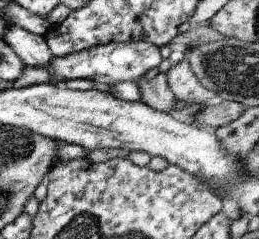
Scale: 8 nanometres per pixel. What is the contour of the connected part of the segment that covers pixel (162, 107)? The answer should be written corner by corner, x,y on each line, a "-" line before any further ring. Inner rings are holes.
157,73
150,80
142,75
130,81
134,81
139,88
139,101
151,106
154,110
168,113
169,110
178,108
177,100
166,85
164,73

